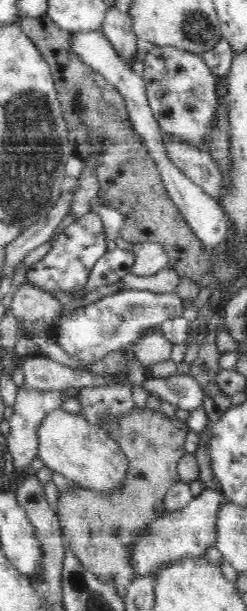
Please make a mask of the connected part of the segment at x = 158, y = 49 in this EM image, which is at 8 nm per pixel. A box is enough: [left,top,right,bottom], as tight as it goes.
[141,45,217,148]

